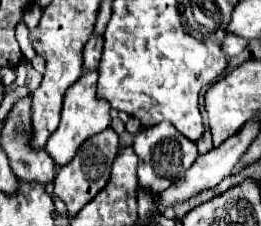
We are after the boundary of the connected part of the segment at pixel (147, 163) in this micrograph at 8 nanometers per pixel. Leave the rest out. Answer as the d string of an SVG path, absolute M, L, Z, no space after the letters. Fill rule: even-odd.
M162 121L156 127L148 127L148 129L138 131L132 147L134 147L134 153L138 155L138 181L140 181L140 187L144 187L152 193L160 193L166 187L170 187L172 183L176 183L176 179L182 179L184 173L188 171L188 167L192 167L192 163L198 157L196 143L186 139L168 121ZM178 145L180 145L180 155L178 155Z

